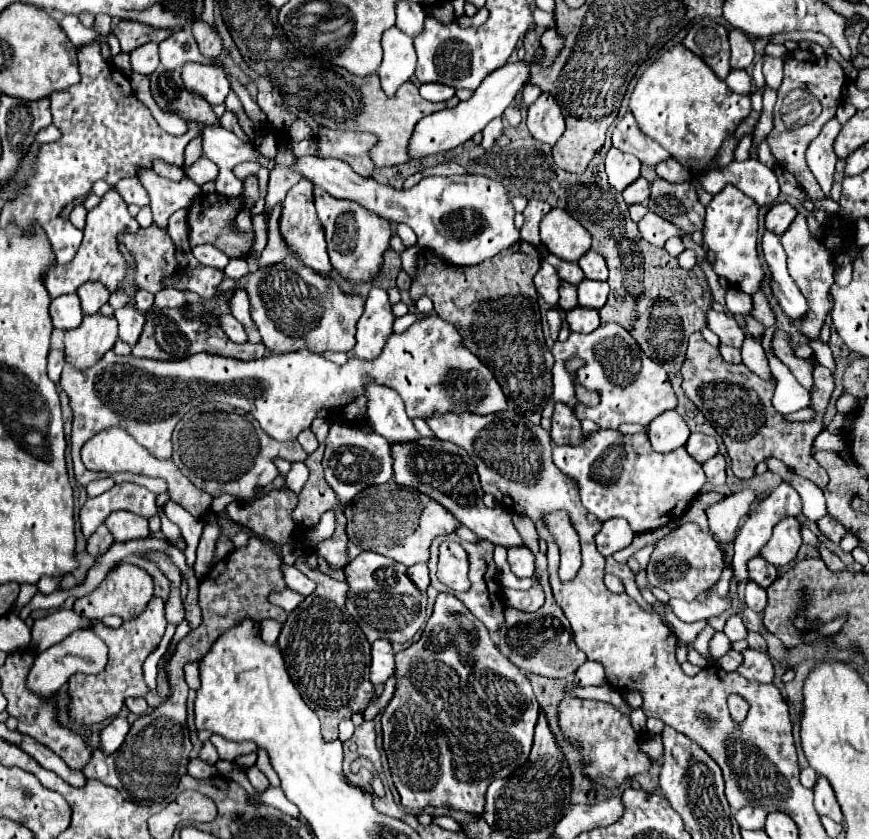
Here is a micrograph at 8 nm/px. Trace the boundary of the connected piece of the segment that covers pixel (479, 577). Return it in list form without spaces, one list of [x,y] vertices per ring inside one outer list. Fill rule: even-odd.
[[[452,533],[452,535],[446,535],[446,537],[436,537],[434,541],[432,541],[432,549],[430,549],[430,561],[428,561],[428,567],[430,567],[430,579],[432,579],[432,587],[436,589],[436,591],[442,591],[442,593],[452,593],[452,591],[448,591],[448,587],[444,587],[440,581],[438,581],[438,577],[436,577],[436,565],[438,565],[438,547],[440,547],[440,543],[442,541],[456,541],[456,543],[460,543],[462,547],[468,554],[469,558],[469,570],[468,571],[468,579],[470,579],[470,589],[468,591],[464,591],[464,593],[457,594],[456,597],[470,609],[470,613],[474,613],[474,617],[478,617],[486,627],[488,627],[488,631],[490,633],[494,633],[496,629],[498,629],[498,625],[504,621],[504,599],[502,599],[502,595],[496,595],[494,593],[494,587],[492,587],[492,571],[494,571],[494,545],[492,543],[488,543],[488,541],[480,541],[480,543],[470,543],[463,541],[456,535],[456,533]]]

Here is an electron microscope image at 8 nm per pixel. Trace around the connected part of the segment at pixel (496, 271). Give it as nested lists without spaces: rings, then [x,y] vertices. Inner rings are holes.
[[[518,241],[516,245],[502,251],[500,255],[486,259],[474,267],[460,267],[460,269],[452,269],[440,257],[436,257],[432,251],[424,251],[418,257],[416,279],[410,287],[410,297],[414,301],[418,301],[422,295],[432,299],[434,313],[438,317],[442,317],[444,321],[452,323],[456,327],[456,331],[460,333],[462,341],[466,343],[466,347],[472,353],[476,353],[478,359],[494,373],[504,395],[508,397],[510,411],[516,411],[526,417],[532,413],[540,413],[552,395],[550,369],[554,365],[554,357],[544,343],[536,289],[532,283],[532,277],[536,275],[538,269],[540,269],[540,253],[534,245],[524,243],[524,241]]]

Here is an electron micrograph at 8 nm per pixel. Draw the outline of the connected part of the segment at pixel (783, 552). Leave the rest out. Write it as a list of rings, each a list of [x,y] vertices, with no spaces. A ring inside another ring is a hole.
[[[784,517],[774,527],[774,533],[766,547],[760,549],[760,557],[772,563],[774,567],[784,567],[790,561],[794,561],[800,545],[802,545],[800,521],[796,517]]]

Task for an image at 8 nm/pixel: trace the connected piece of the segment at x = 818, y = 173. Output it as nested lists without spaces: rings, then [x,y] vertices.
[[[832,117],[820,131],[820,135],[810,143],[806,151],[806,161],[814,177],[818,179],[824,195],[830,195],[832,187],[832,175],[834,175],[834,165],[836,165],[836,155],[834,155],[834,139],[840,131],[840,123],[836,117]]]

